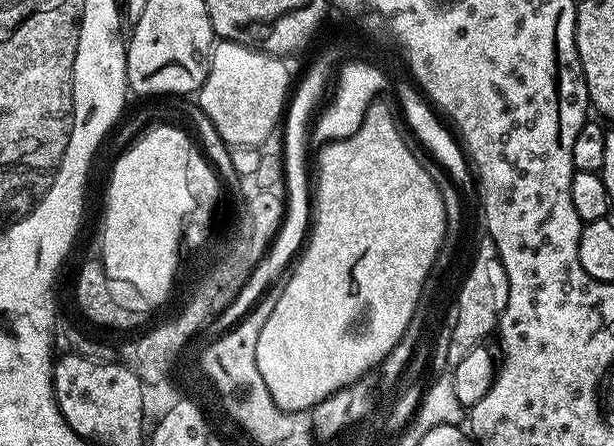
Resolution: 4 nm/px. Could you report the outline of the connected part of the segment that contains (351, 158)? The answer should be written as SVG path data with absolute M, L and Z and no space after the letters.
M372 103L367 112L362 114L355 131L338 141L329 141L318 150L319 153L319 198L313 201L313 224L305 241L305 248L298 254L291 278L283 281L281 299L277 299L277 307L273 307L273 315L265 319L265 327L261 327L261 335L257 339L257 371L261 371L261 379L265 379L265 387L273 395L277 407L287 409L291 413L311 411L315 405L343 388L361 382L368 376L370 369L378 370L390 352L397 347L405 335L413 318L414 308L417 307L418 296L421 295L422 285L433 267L435 258L442 247L446 235L446 205L437 184L429 177L429 173L417 163L414 151L405 138L399 134L399 125L391 118L391 113L380 103Z

